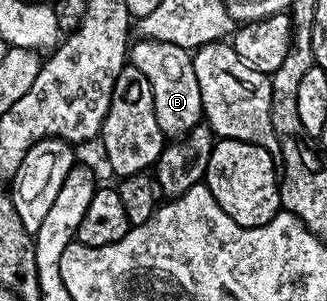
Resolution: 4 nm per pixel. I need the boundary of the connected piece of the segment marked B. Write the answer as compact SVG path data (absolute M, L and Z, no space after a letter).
M142 38L132 44L129 55L132 64L140 68L151 83L155 117L160 130L167 137L175 137L180 134L179 131L189 133L198 128L204 113L192 52L173 43Z

